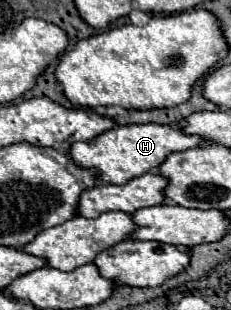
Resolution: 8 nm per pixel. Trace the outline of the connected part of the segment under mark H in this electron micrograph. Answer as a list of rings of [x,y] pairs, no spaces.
[[[146,123],[146,125],[118,125],[92,141],[76,143],[70,147],[70,157],[80,167],[94,167],[100,171],[100,181],[124,185],[134,177],[140,177],[152,169],[158,169],[170,153],[180,153],[192,147],[200,147],[206,143],[200,135],[186,135],[180,127],[160,125],[160,123]]]

